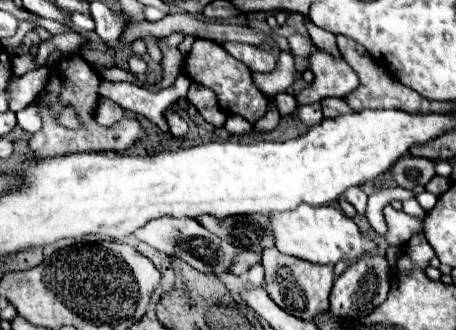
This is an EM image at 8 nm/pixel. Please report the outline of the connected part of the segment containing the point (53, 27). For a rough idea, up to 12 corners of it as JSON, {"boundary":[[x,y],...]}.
{"boundary":[[34,18],[36,24],[44,26],[50,34],[66,32],[66,26],[46,18]]}

